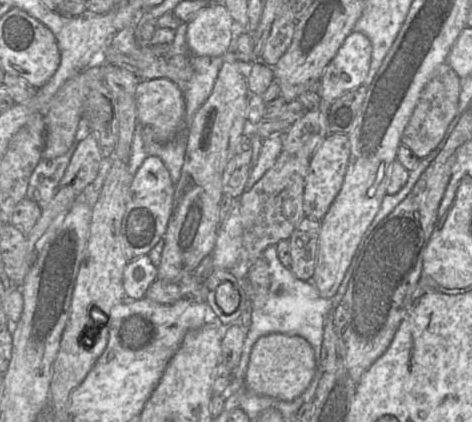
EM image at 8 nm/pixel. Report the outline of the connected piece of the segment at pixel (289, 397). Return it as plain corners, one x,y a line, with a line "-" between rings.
282,333
266,334
261,336
252,347
244,388
256,395
289,402
302,395
310,385
315,372
314,350
305,338

